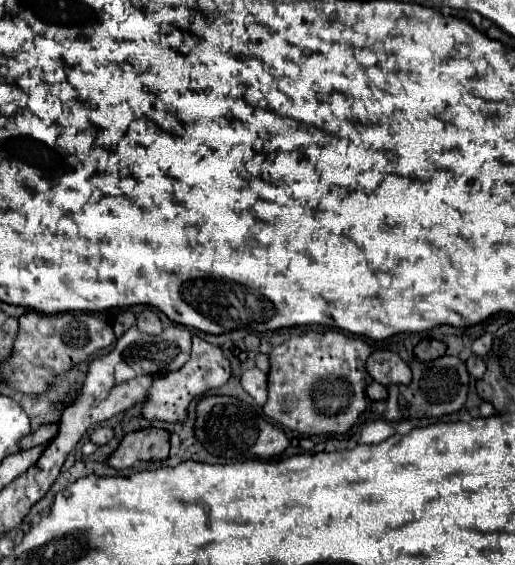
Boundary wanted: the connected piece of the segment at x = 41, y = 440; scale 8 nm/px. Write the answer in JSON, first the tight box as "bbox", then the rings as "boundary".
{"bbox":[21,424,59,450],"boundary":[[[41,424],[33,434],[29,434],[29,438],[21,438],[21,450],[29,450],[33,446],[41,446],[51,442],[59,432],[57,424]]]}

